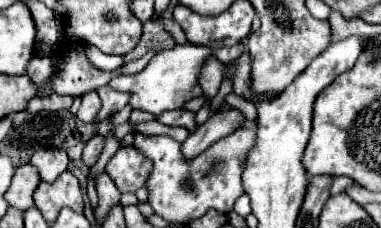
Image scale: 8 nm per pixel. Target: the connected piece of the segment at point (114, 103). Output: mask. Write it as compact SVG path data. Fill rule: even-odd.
M103 86L103 88L99 88L97 92L99 92L101 104L103 104L103 106L101 106L101 114L97 114L97 122L101 122L101 120L105 120L109 114L125 108L127 102L129 102L129 94L117 92L117 90L113 90L111 86Z

